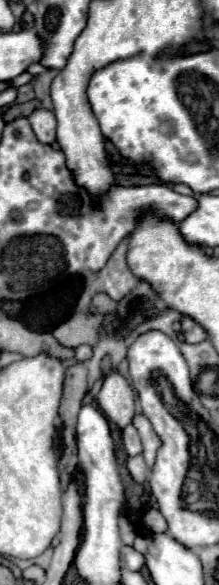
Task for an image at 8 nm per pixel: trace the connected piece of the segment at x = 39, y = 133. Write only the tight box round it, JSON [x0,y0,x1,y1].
[28,108,56,144]

